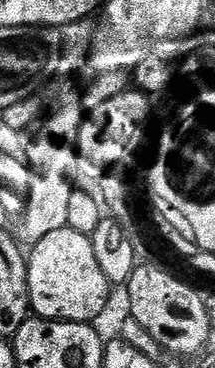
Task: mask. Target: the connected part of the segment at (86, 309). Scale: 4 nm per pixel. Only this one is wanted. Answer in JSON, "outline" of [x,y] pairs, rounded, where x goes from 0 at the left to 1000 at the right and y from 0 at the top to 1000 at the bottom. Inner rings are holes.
{"outline":[[[307,614],[265,630],[228,630],[228,641],[158,660],[140,677],[126,747],[158,861],[423,880],[447,872],[437,864],[474,859],[526,780],[488,739],[470,739],[470,717],[451,717],[409,639],[340,630],[340,620]]]}

